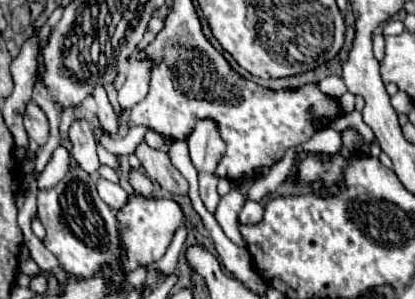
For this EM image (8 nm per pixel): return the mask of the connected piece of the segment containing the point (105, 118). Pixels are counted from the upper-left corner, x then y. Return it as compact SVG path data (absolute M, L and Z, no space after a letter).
M97 86L95 92L93 92L93 98L97 102L97 118L99 118L99 124L101 128L108 133L117 133L119 126L117 124L117 116L107 100L107 94L105 94L105 88Z

